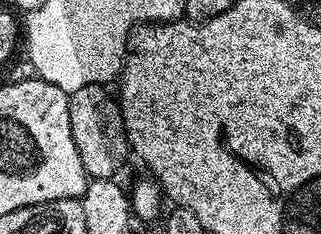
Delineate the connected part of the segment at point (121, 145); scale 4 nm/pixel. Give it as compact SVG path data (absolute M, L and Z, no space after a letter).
M88 85L79 87L79 91L69 94L69 118L71 119L71 135L75 139L75 151L79 151L79 159L85 168L86 178L99 177L116 178L121 164L131 157L129 136L125 133L125 124L121 114L118 98L109 94L110 90L104 85Z

